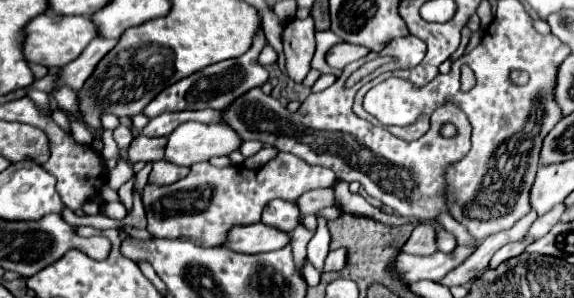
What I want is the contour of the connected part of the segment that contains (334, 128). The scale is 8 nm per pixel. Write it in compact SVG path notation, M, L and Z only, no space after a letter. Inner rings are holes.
M414 35L406 37L396 37L392 39L380 53L368 53L366 57L350 63L344 67L340 73L338 81L320 91L320 93L310 93L306 101L300 105L296 113L290 113L286 107L282 107L274 97L264 95L262 89L252 89L248 95L242 95L232 107L226 109L224 119L234 127L244 141L256 139L262 143L268 143L276 147L278 151L292 153L300 159L304 159L310 165L322 165L328 167L336 173L338 179L342 181L358 181L366 193L384 205L392 207L396 213L404 217L426 217L426 219L436 219L440 211L446 209L444 201L444 167L456 159L462 159L468 153L470 147L470 123L462 111L452 107L452 103L444 105L442 109L432 113L430 119L430 129L424 137L416 141L402 141L394 135L390 135L382 127L374 127L372 123L356 117L352 113L352 99L356 91L376 75L388 71L388 69L408 69L418 65L426 55L426 43L420 41ZM388 55L394 61L378 67L374 73L364 77L360 83L354 87L346 87L346 79L366 61ZM446 121L454 121L458 135L454 139L444 139L440 137L440 127Z

